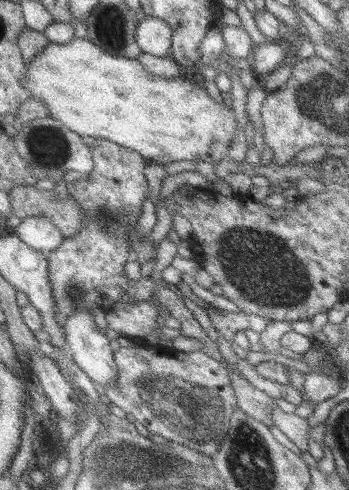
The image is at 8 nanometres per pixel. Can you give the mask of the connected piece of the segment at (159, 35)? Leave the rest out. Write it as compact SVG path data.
M146 16L136 26L135 41L142 53L166 57L171 51L172 29L166 21Z

